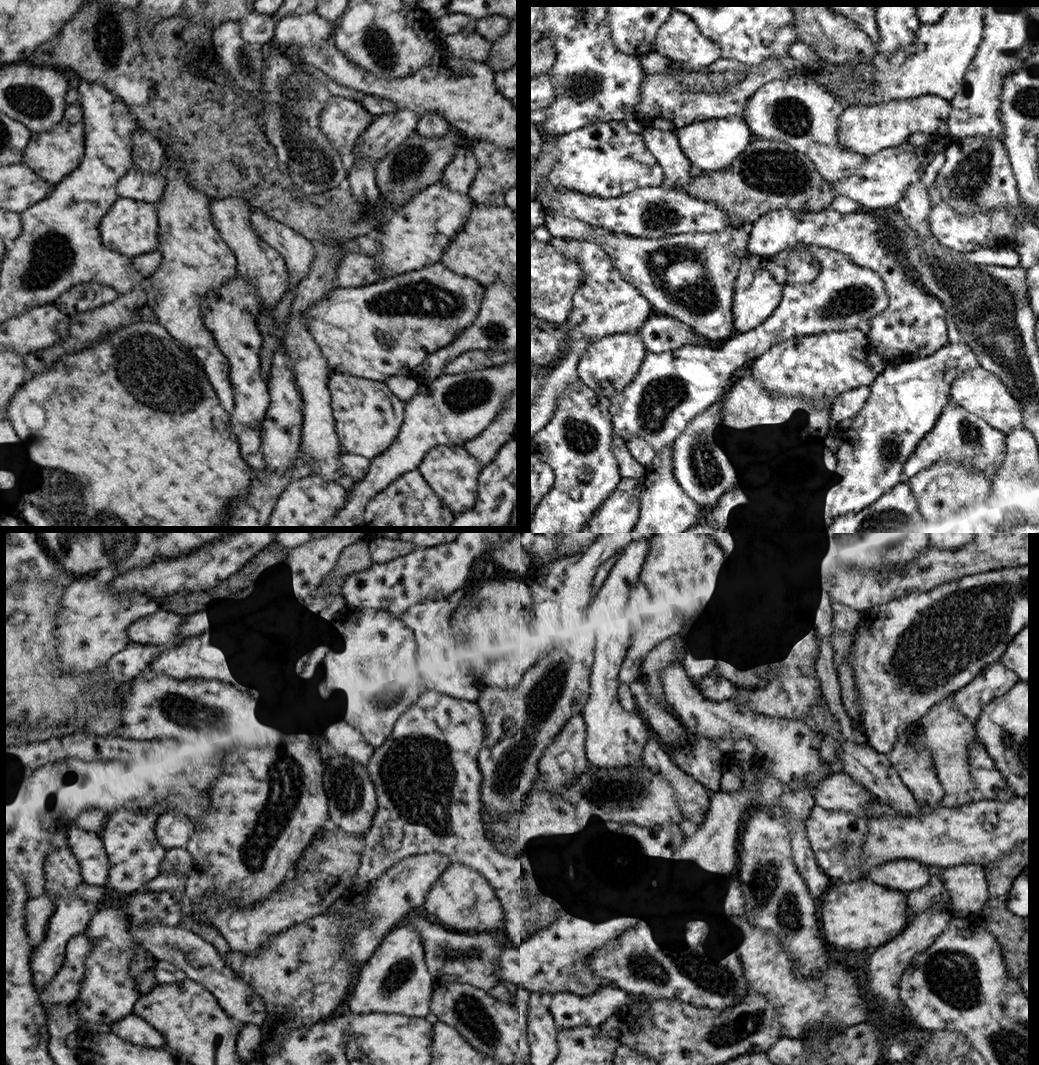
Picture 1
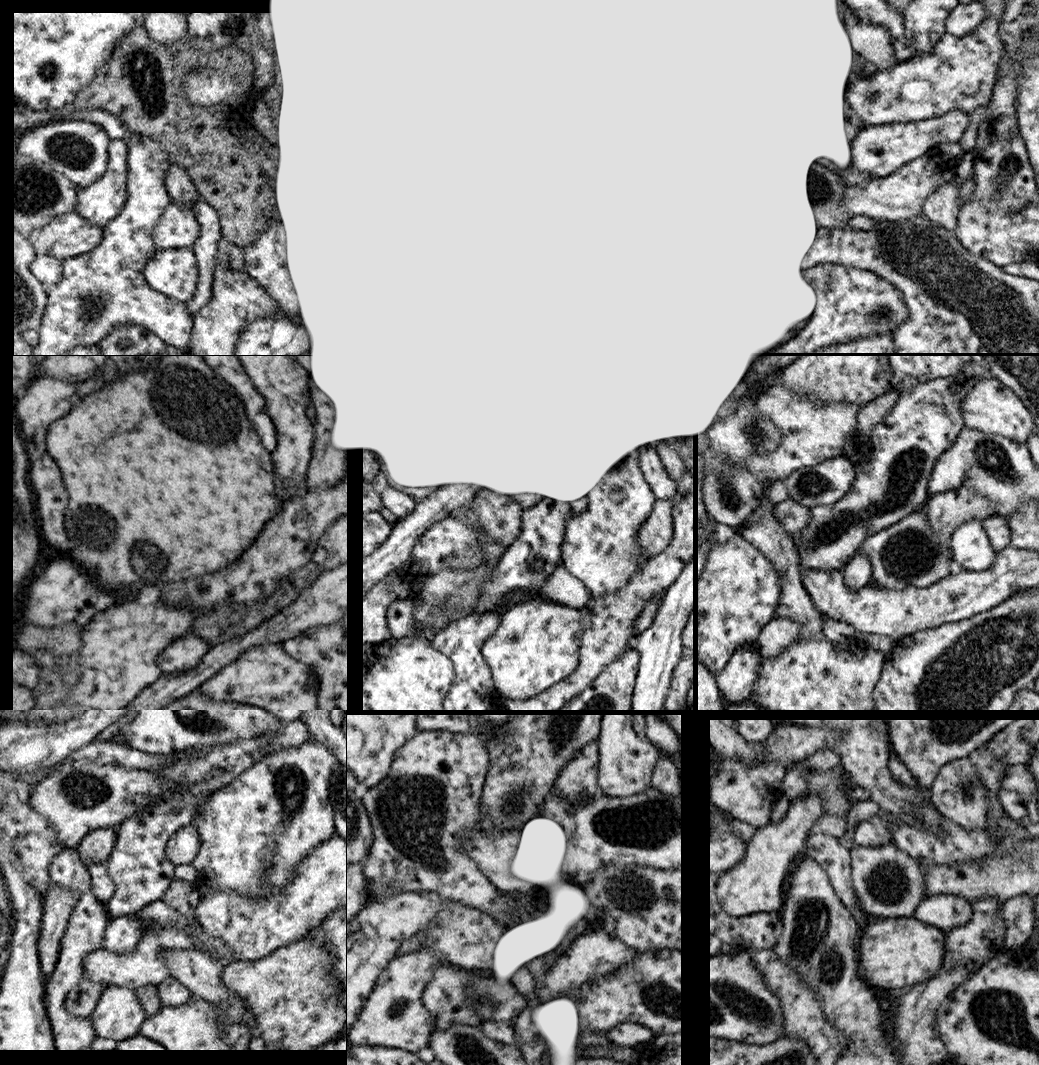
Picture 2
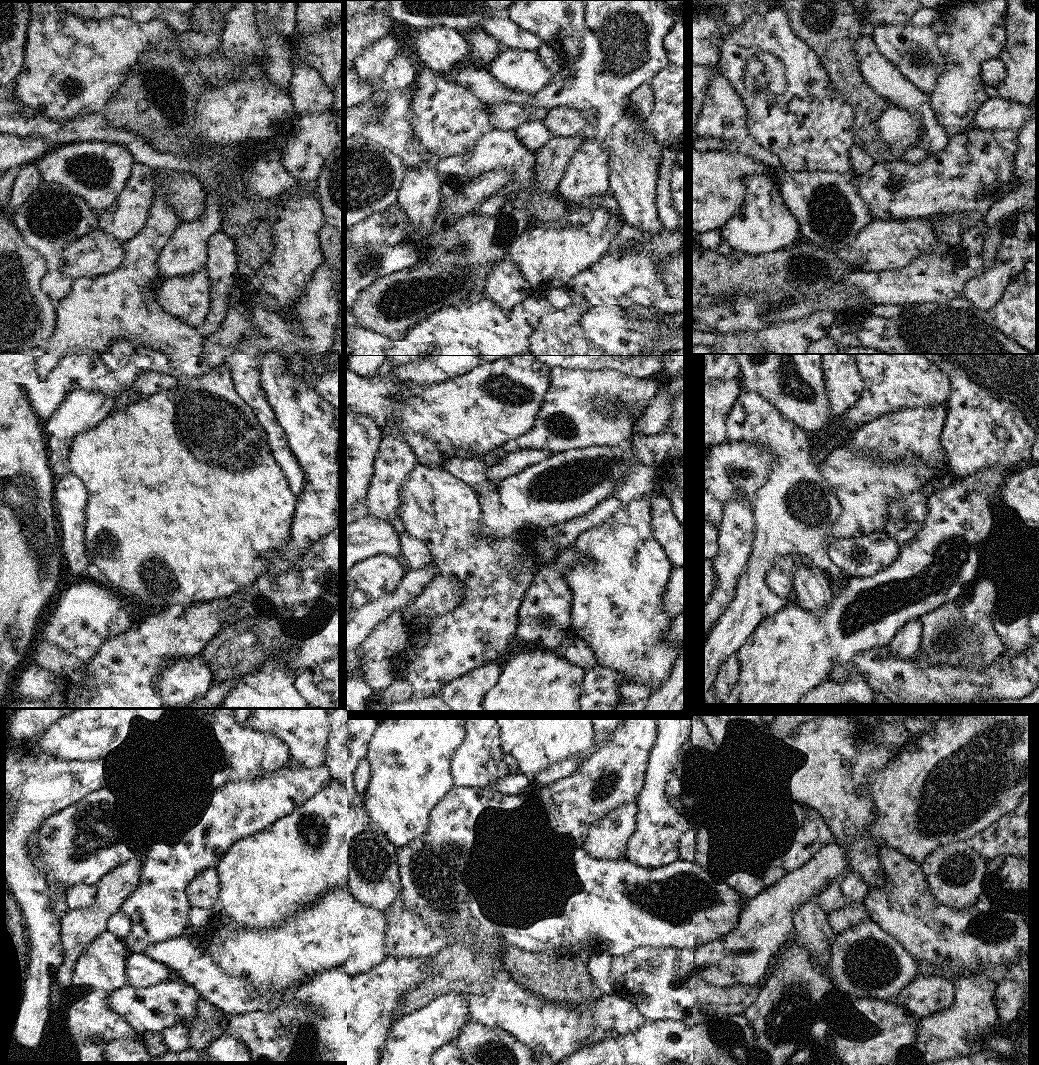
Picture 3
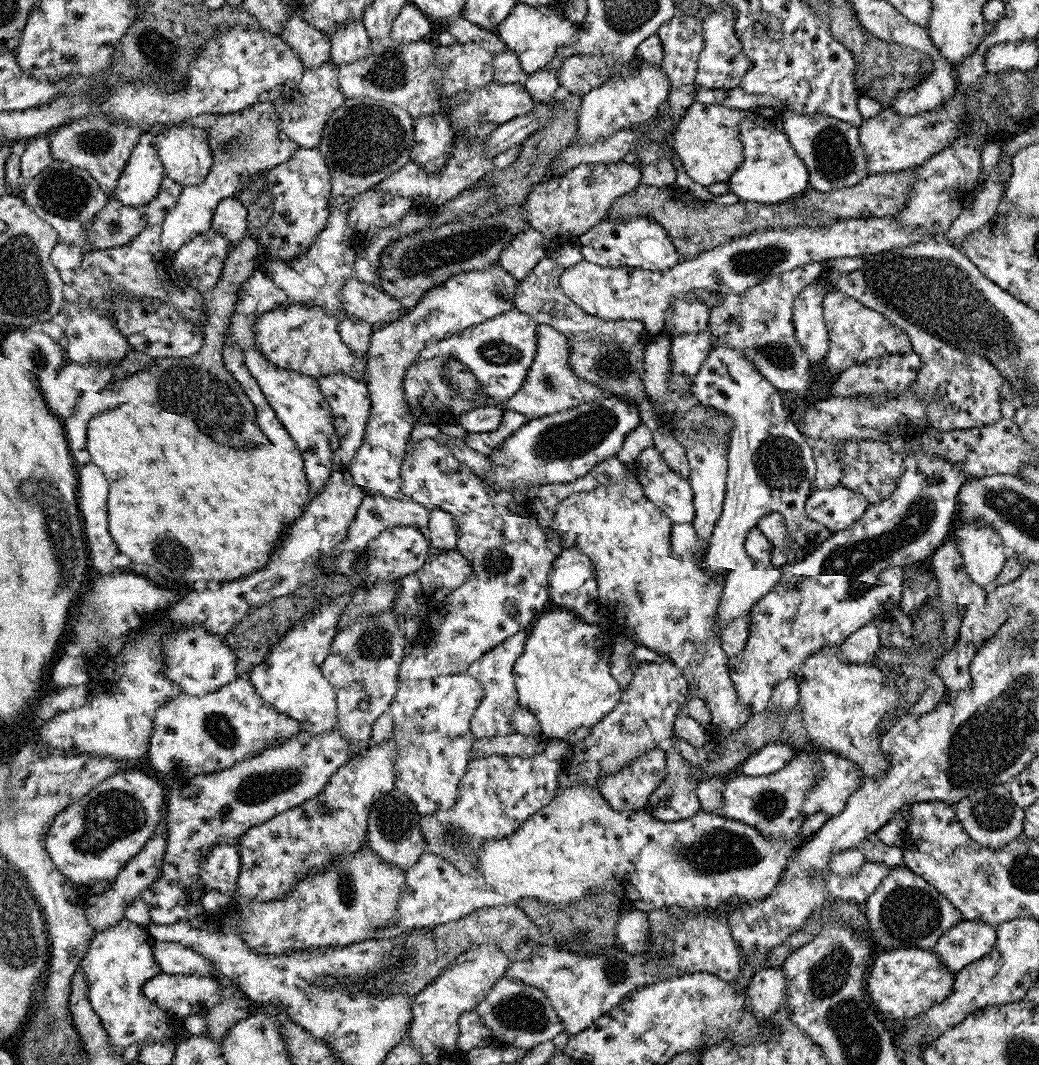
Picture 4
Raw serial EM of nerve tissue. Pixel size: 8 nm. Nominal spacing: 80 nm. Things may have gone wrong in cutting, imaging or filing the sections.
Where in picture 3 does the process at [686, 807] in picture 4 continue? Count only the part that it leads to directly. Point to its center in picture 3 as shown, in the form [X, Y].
[795, 510]

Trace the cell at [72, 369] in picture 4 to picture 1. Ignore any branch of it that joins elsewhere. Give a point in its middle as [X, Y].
[0, 372]

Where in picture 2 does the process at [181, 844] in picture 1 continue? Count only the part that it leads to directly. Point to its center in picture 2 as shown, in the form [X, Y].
[184, 845]

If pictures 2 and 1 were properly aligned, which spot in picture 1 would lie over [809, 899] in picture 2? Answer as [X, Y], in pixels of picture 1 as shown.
[768, 861]

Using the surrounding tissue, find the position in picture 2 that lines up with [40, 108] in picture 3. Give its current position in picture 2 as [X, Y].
[19, 92]

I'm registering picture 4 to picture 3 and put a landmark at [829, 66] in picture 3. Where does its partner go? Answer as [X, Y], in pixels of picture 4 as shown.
[827, 14]

